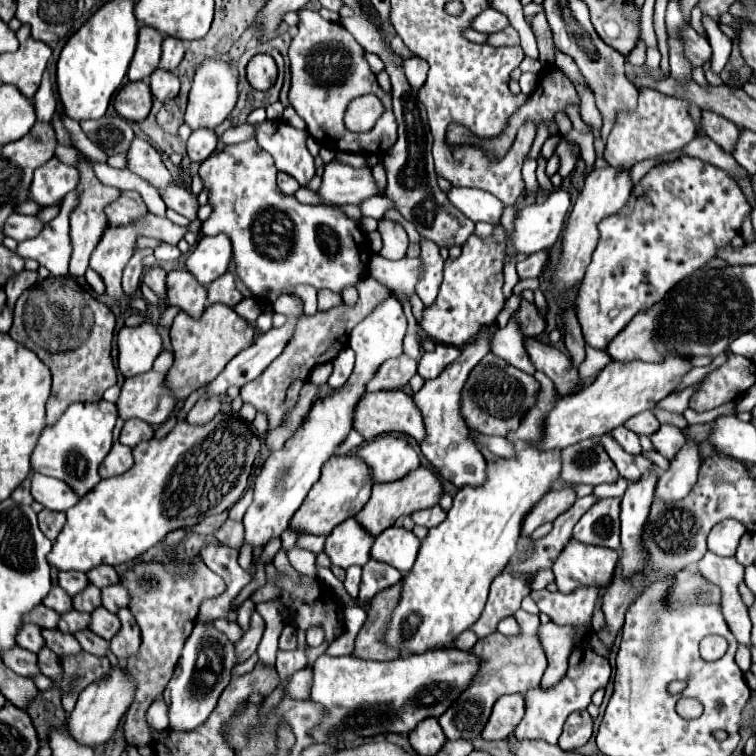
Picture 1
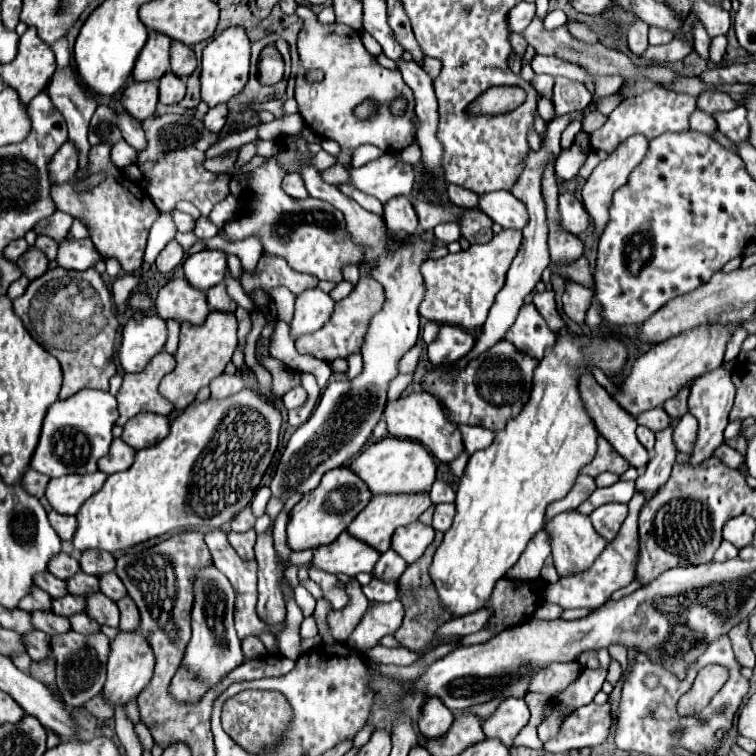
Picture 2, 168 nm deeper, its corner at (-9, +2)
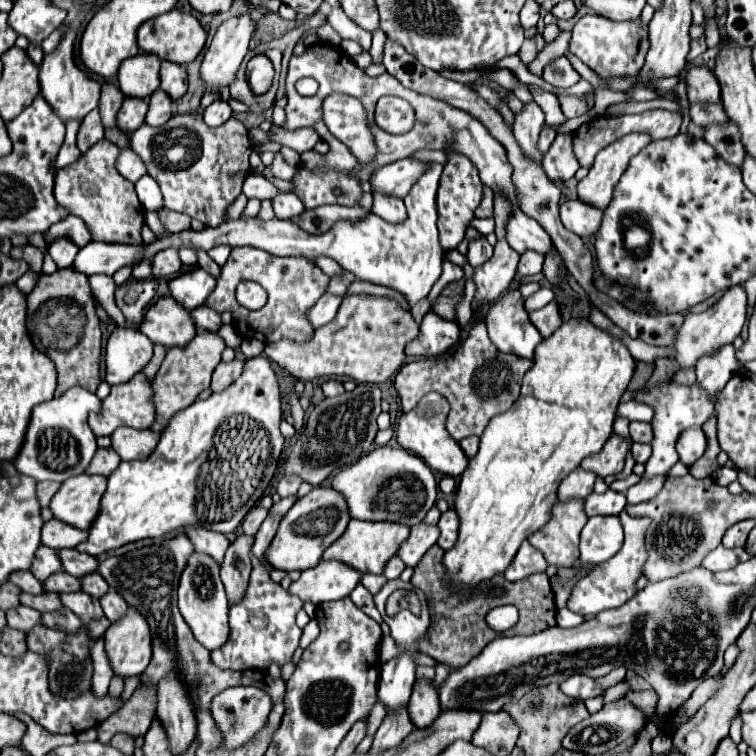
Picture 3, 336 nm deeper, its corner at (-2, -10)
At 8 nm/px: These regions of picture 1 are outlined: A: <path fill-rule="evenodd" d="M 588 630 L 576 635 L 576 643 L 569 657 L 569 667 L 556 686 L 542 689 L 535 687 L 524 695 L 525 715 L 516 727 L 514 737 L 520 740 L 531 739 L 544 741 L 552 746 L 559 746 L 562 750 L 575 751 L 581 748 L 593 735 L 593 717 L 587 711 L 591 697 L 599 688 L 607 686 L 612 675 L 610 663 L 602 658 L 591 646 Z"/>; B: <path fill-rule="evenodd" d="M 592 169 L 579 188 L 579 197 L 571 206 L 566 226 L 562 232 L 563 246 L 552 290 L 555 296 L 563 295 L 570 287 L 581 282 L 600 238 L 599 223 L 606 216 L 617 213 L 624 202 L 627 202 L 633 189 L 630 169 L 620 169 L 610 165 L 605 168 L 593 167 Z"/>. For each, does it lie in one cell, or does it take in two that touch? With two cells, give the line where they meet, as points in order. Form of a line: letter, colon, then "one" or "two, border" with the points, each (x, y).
A: two, border (586, 709), (575, 710), (566, 718), (562, 726), (562, 732), (557, 740), (558, 744)
B: one

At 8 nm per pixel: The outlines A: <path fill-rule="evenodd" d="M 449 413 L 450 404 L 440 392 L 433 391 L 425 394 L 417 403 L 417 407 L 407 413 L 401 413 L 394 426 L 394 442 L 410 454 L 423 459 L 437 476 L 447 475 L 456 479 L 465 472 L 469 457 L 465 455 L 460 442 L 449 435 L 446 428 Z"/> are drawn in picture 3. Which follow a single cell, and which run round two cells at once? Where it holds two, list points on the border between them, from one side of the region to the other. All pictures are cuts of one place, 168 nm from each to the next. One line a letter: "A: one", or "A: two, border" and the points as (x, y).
A: one

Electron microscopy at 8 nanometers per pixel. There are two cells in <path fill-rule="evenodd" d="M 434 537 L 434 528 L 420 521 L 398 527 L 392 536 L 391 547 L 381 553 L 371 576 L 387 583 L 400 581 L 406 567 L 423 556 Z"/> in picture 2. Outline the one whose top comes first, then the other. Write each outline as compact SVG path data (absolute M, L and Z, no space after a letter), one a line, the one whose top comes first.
M416 521L398 527L394 531L391 547L410 565L423 556L426 548L432 544L434 537L435 531L431 525L424 525L420 521Z
M390 547L386 552L381 553L380 559L376 561L371 576L387 583L400 581L402 573L409 564Z

